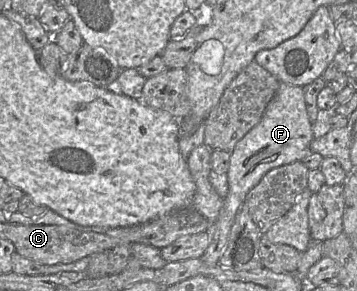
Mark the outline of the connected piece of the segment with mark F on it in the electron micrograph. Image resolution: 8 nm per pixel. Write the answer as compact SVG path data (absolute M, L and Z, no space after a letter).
M281 83L277 93L267 105L261 121L237 142L231 152L230 167L227 173L229 192L224 198L216 222L206 231L209 236L209 245L201 257L206 265L210 267L219 265L219 260L227 246L235 217L249 191L271 169L295 161L302 161L304 157L311 153L310 144L313 139L313 123L307 113L304 88Z

